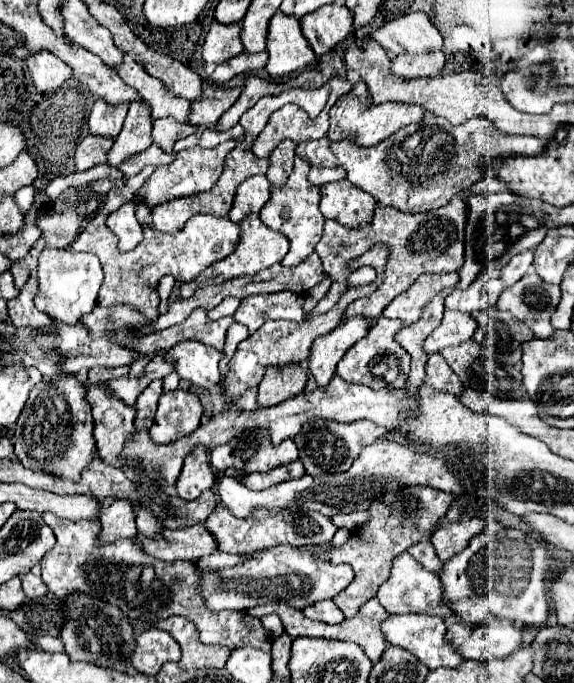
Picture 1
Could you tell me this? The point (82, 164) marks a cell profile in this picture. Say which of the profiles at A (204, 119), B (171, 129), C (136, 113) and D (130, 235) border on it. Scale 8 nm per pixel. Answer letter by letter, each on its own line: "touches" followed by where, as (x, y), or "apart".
A: apart
B: apart
C: touches (108, 151)
D: apart

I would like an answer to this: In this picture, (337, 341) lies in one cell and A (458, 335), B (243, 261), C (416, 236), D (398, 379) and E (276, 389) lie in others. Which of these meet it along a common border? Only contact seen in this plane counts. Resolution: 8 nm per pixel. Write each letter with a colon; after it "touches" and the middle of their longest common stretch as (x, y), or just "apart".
A: apart
B: apart
C: touches (357, 316)
D: touches (351, 346)
E: touches (308, 372)

